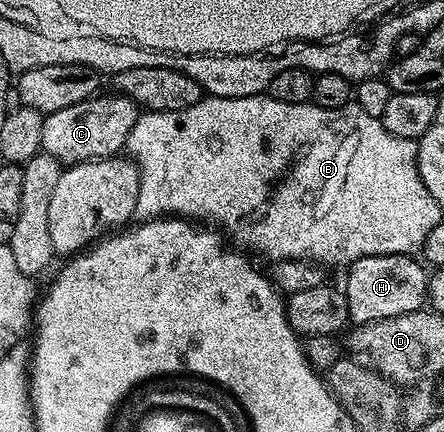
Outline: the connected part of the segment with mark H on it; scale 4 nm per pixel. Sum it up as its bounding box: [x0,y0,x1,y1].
[344,254,428,324]

